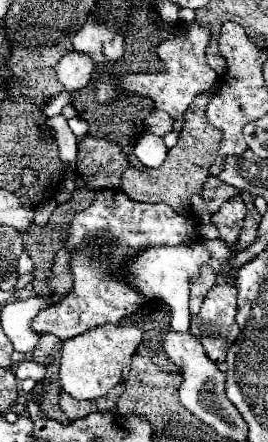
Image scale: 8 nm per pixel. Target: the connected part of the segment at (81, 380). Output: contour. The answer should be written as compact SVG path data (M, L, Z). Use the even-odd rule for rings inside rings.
M99 325L95 329L85 331L83 335L65 339L61 347L61 365L59 365L59 381L63 391L69 393L73 399L105 397L111 387L127 379L131 357L135 355L135 349L141 343L141 339L143 331L139 327L121 327L121 325Z

